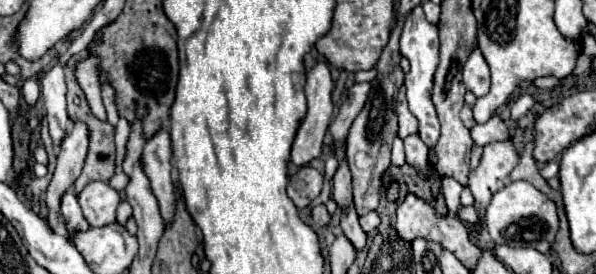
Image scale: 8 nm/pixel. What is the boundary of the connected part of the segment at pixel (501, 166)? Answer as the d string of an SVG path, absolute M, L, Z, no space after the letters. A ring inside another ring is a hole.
M512 141L490 143L484 147L482 159L480 159L478 167L470 171L470 177L466 183L466 187L470 189L470 193L474 197L474 207L478 211L478 219L480 219L474 225L472 235L478 235L484 229L484 209L490 203L490 197L506 185L508 175L516 167L518 159L520 157L514 151Z

